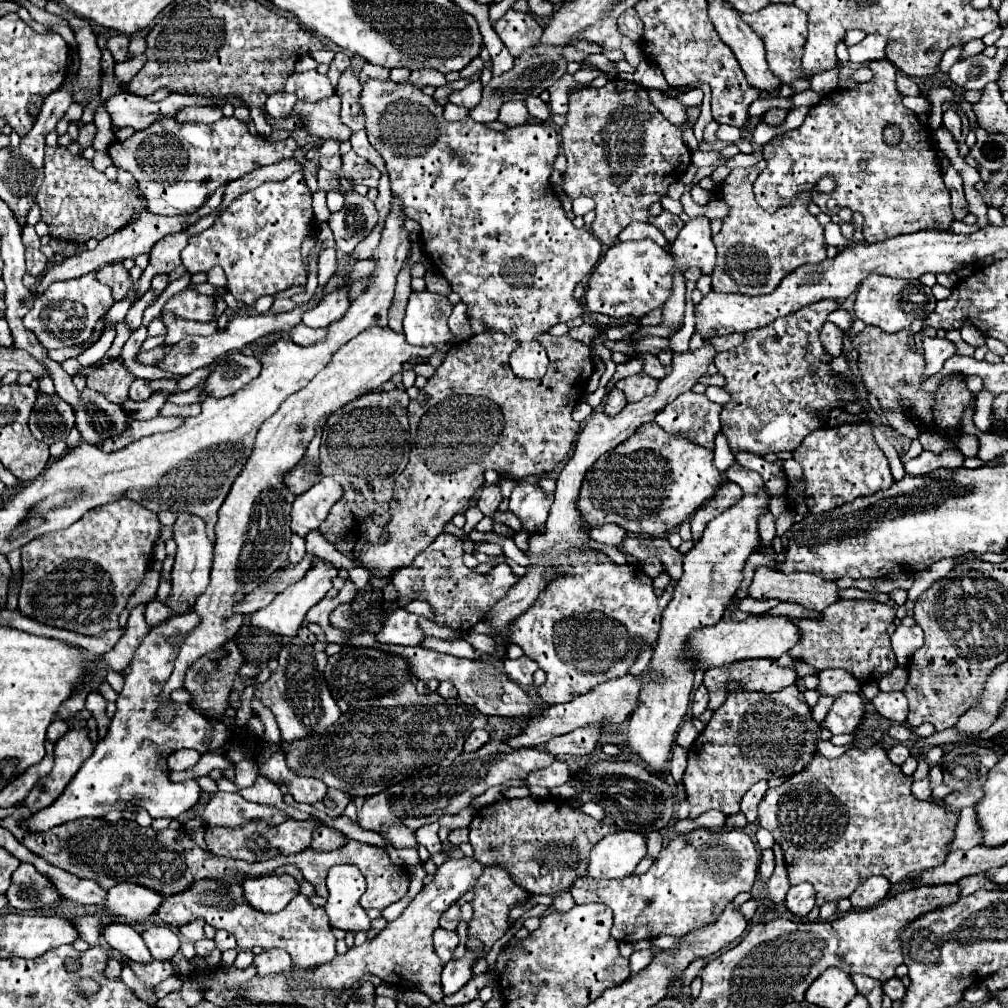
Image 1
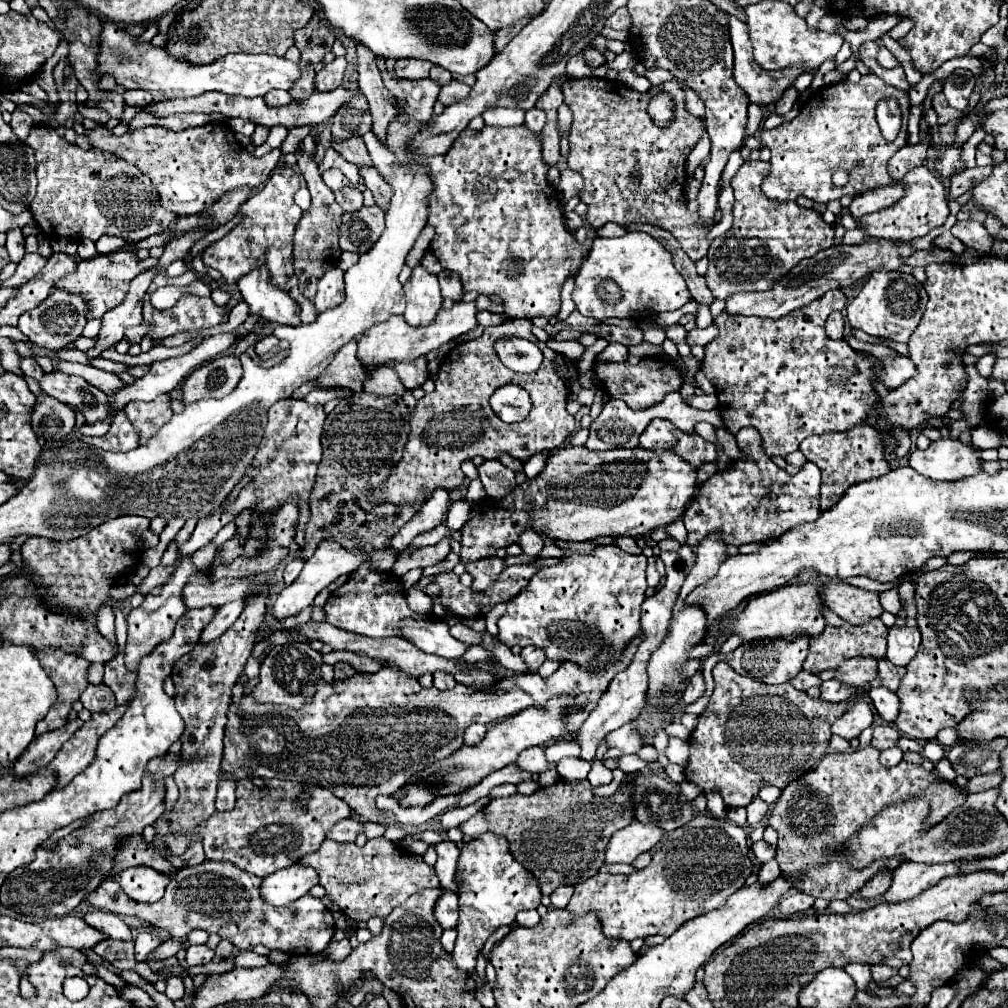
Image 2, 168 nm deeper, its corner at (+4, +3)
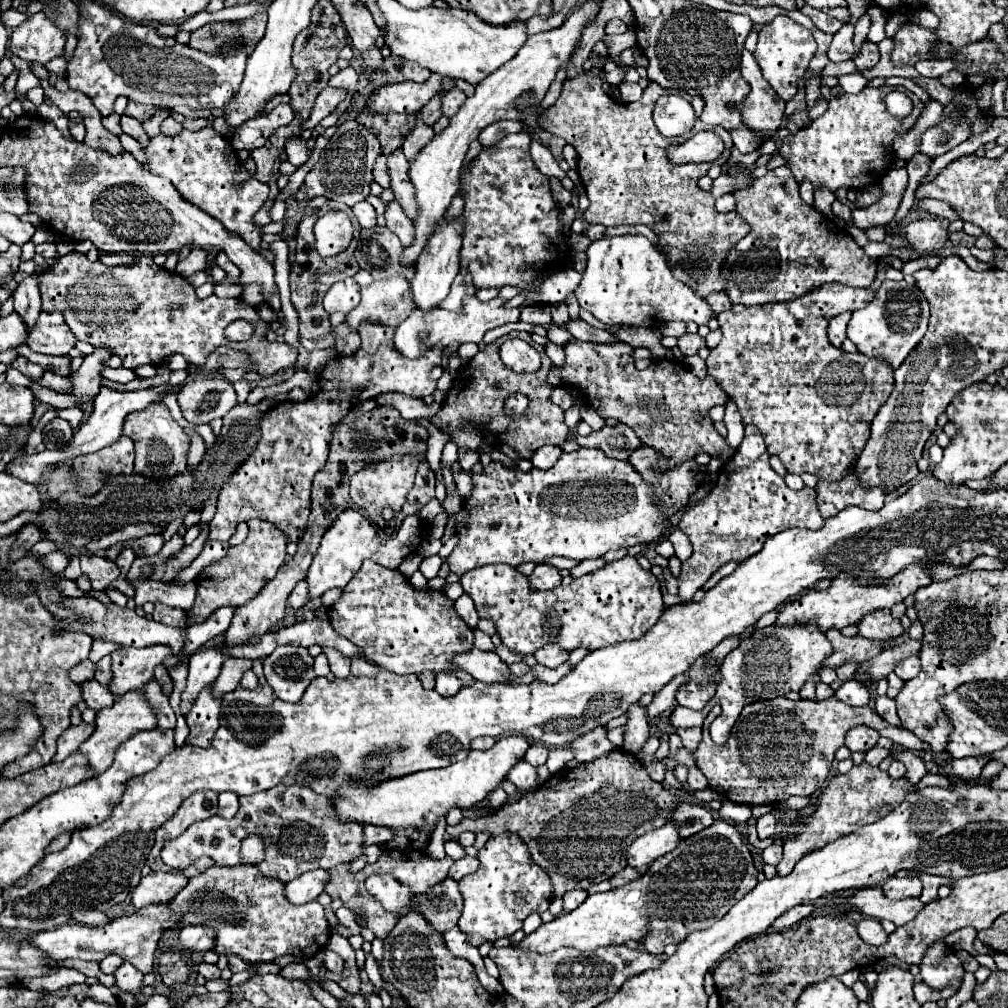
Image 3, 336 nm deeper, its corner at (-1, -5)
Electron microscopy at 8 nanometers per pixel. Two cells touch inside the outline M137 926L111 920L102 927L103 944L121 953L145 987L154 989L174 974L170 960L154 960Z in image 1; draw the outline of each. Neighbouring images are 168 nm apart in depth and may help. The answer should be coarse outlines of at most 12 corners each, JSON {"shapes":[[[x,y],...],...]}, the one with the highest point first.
{"shapes":[[[111,920],[102,927],[103,944],[125,961],[154,960],[129,923]],[[170,960],[126,961],[145,987],[174,974]]]}

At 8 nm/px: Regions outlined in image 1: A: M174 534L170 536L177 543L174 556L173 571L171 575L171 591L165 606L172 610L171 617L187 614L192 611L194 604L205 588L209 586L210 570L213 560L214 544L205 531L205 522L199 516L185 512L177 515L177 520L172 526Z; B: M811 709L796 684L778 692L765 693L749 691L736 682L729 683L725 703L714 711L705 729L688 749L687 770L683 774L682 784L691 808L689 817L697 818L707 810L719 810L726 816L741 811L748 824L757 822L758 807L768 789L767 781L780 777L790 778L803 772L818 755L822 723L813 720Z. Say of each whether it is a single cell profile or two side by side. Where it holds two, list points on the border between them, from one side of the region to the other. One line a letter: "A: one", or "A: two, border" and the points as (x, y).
A: one
B: two, border (766, 781), (757, 781), (745, 793), (740, 800), (740, 810)

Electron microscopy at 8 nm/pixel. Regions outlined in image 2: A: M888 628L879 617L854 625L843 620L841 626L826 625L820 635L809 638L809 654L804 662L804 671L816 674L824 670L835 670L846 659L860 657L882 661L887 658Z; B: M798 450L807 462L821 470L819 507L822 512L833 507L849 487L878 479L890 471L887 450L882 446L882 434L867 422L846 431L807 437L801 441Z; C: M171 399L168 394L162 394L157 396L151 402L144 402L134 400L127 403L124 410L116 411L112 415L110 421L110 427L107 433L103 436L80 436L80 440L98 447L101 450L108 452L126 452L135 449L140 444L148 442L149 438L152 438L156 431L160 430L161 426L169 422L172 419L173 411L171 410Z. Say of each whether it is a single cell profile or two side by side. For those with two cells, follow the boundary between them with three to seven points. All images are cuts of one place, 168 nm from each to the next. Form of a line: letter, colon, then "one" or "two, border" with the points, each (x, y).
A: one
B: one
C: two, border (124, 410), (124, 414), (136, 429), (140, 443)

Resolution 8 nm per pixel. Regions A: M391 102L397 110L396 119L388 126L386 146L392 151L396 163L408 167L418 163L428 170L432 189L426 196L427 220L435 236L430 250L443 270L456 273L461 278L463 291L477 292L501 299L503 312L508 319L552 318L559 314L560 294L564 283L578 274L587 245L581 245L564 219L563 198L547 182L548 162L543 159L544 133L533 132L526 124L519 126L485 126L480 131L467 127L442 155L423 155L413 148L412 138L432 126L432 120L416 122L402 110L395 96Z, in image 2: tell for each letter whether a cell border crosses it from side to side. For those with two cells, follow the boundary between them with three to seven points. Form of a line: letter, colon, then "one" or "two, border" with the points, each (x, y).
A: one

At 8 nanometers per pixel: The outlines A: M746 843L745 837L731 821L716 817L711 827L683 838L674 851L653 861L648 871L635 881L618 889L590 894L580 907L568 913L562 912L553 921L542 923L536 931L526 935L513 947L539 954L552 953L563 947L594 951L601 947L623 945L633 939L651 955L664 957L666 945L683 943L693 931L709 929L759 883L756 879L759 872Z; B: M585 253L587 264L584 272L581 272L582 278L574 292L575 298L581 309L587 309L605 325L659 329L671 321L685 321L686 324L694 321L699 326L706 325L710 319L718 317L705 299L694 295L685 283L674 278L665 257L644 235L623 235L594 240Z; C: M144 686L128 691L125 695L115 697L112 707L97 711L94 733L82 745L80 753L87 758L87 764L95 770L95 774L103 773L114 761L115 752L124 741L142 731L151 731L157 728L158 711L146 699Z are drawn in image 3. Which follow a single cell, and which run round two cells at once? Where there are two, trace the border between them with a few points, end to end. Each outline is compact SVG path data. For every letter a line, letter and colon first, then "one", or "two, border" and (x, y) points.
A: one
B: one
C: one

